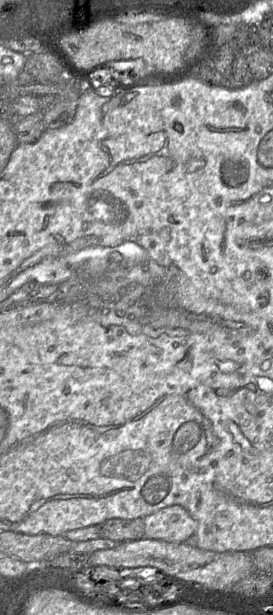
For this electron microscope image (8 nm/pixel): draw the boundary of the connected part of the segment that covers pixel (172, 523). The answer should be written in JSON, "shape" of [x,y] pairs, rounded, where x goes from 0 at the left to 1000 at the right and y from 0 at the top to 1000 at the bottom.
{"shape":[[[626,821],[524,842],[527,875],[674,881],[722,862],[725,849],[659,821]]]}

